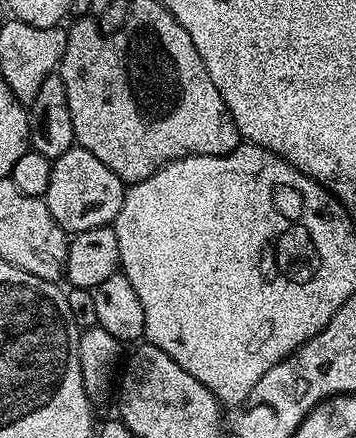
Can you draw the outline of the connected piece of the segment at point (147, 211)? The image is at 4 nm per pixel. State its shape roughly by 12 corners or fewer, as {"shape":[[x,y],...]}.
{"shape":[[248,147],[127,185],[147,343],[239,406],[266,374]]}

